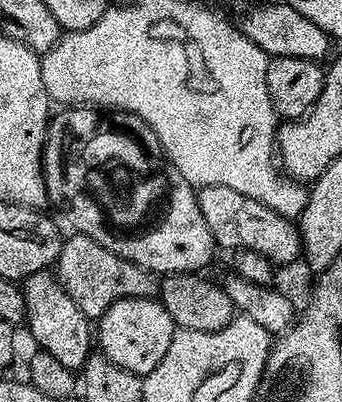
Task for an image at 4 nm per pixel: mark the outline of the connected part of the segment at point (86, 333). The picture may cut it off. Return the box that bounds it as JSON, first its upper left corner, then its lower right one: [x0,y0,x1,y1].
[21,270,92,370]

